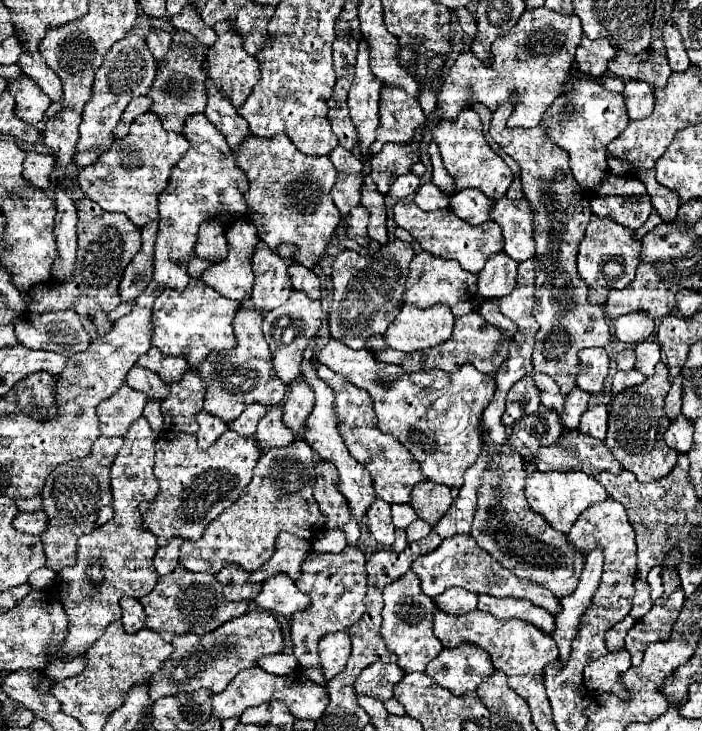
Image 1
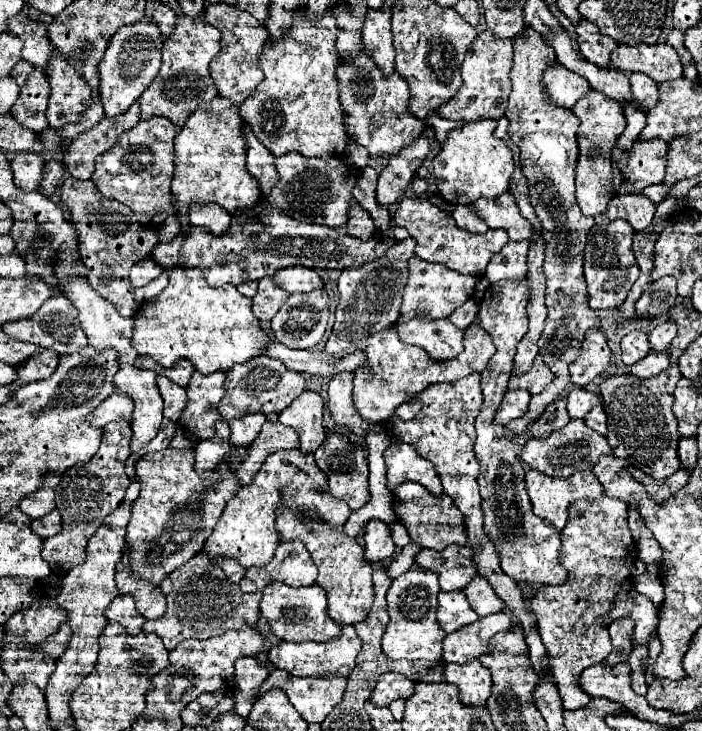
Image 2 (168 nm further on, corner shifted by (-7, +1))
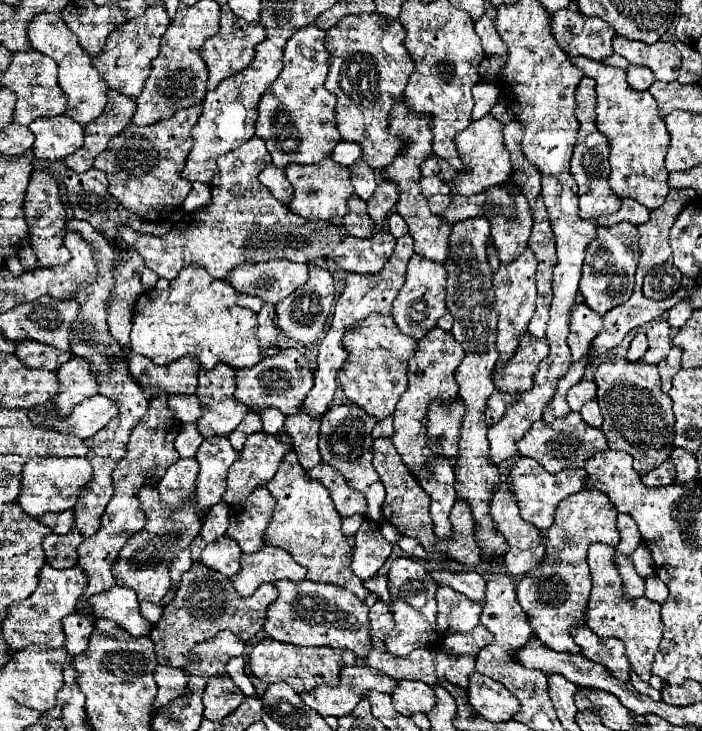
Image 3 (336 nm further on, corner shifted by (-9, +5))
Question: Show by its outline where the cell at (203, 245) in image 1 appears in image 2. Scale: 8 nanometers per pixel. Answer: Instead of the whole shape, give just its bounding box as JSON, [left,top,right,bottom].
[189,204,231,236]

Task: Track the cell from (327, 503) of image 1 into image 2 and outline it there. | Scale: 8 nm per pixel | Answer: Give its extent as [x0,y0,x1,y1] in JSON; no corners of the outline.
[315,432,369,510]

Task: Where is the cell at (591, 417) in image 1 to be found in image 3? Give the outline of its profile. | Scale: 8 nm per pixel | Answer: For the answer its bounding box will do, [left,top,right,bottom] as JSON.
[581,400,603,428]

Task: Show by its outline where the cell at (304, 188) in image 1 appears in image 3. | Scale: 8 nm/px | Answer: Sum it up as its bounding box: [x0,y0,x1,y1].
[285,158,353,222]

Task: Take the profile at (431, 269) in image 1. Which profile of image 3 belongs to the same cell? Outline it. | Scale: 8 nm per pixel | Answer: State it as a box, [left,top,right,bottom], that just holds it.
[391,254,447,340]

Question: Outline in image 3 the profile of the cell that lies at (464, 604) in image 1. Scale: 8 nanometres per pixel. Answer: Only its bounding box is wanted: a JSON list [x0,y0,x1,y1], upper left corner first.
[435,586,481,634]

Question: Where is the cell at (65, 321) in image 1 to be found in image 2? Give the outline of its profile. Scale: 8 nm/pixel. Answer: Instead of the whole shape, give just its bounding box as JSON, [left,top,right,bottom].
[3,294,87,354]

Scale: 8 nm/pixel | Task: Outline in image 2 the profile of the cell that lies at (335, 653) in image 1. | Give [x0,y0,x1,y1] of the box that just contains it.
[267,626,361,676]

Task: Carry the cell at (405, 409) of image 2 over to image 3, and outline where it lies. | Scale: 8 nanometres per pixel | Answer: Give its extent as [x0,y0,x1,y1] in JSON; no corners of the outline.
[393,328,463,476]

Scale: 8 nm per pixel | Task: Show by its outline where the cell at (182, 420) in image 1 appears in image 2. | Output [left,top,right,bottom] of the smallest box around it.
[179,372,225,440]

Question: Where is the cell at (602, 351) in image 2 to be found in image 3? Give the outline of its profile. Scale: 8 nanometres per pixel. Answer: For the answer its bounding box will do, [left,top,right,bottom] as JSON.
[567,302,603,362]

